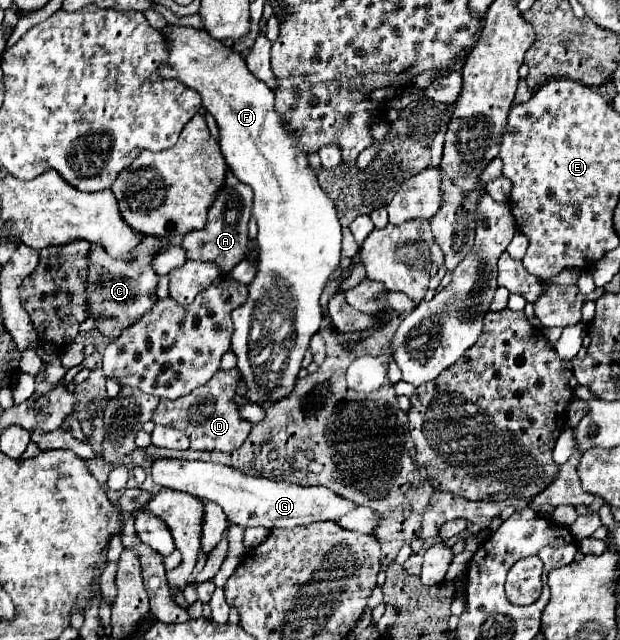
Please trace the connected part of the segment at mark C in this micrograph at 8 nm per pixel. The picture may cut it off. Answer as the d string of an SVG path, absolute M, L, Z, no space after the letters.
M144 237L138 249L134 251L132 261L124 259L112 259L106 255L102 247L90 249L90 269L96 273L96 281L88 283L88 315L98 321L100 333L106 337L116 339L126 327L134 325L146 311L150 311L156 303L156 285L158 275L152 269L152 257L154 251L164 243L164 237Z

